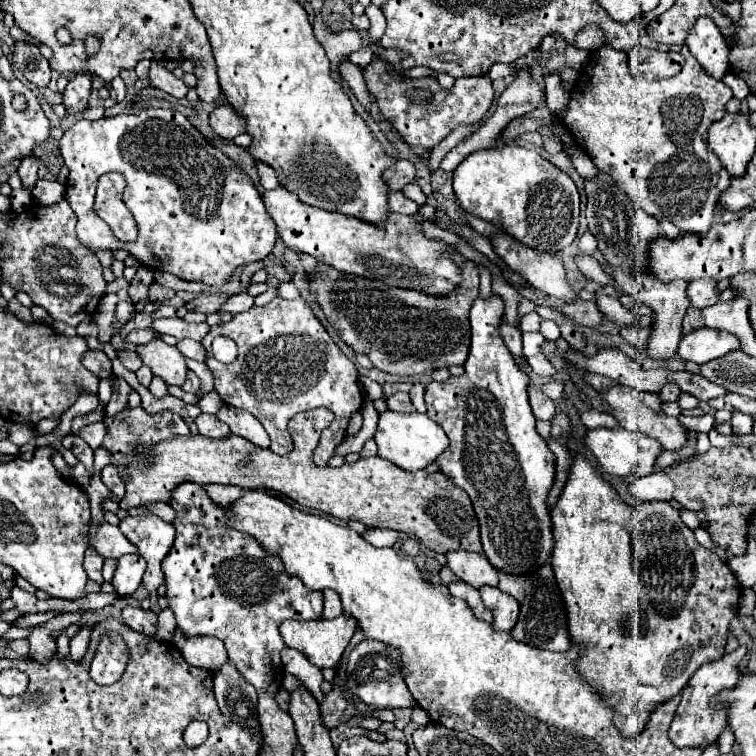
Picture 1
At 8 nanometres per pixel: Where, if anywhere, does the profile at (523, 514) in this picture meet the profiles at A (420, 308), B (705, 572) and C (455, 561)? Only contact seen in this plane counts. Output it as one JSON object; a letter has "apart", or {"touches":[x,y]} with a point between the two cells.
{"A":{"touches":[469,343]},"B":{"touches":[552,535]},"C":{"touches":[490,562]}}

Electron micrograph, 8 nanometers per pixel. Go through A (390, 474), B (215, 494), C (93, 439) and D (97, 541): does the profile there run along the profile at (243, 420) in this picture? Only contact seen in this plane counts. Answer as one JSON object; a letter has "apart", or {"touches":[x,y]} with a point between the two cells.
{"A":{"touches":[249,441]},"B":"apart","C":"apart","D":"apart"}

